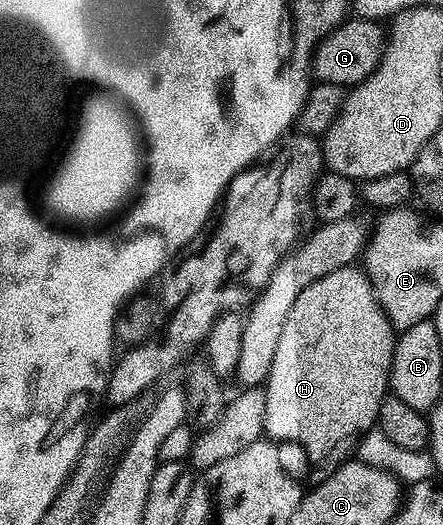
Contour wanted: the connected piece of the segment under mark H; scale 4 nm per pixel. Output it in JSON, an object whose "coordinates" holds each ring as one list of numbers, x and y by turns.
{"coordinates":[[350,267,331,271,331,275,323,275,323,279,315,279,311,287,295,299,295,307,291,307,291,315,287,315,287,323,283,323,283,335,279,335,279,347,275,347,275,363,271,363,269,376,263,382,267,395,267,415,265,416,264,436,274,442,294,441,303,452,309,456,313,469,317,475,328,475,335,472,339,466,354,456,357,441,367,430,377,425,377,412,385,402,389,389,389,368,393,365,393,347,395,344,395,330,387,315,381,310,377,296,373,293,373,284,360,268]]}

